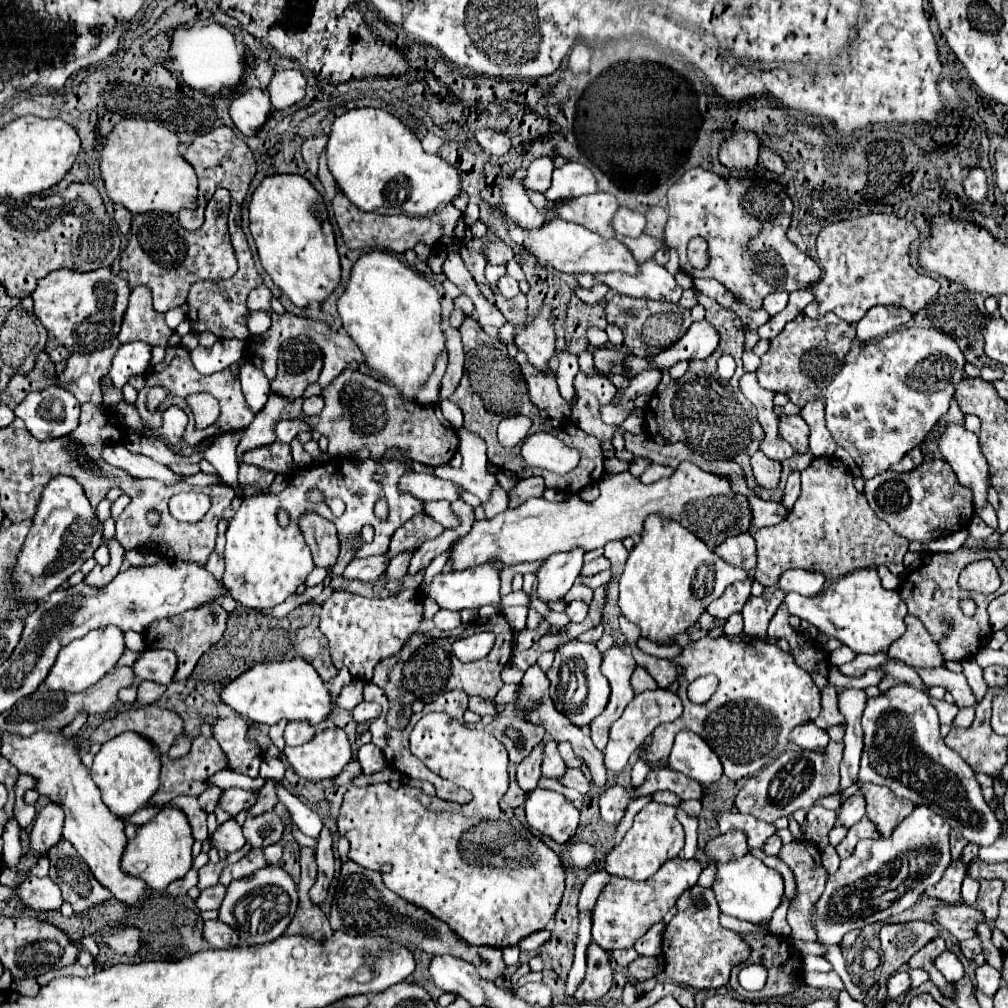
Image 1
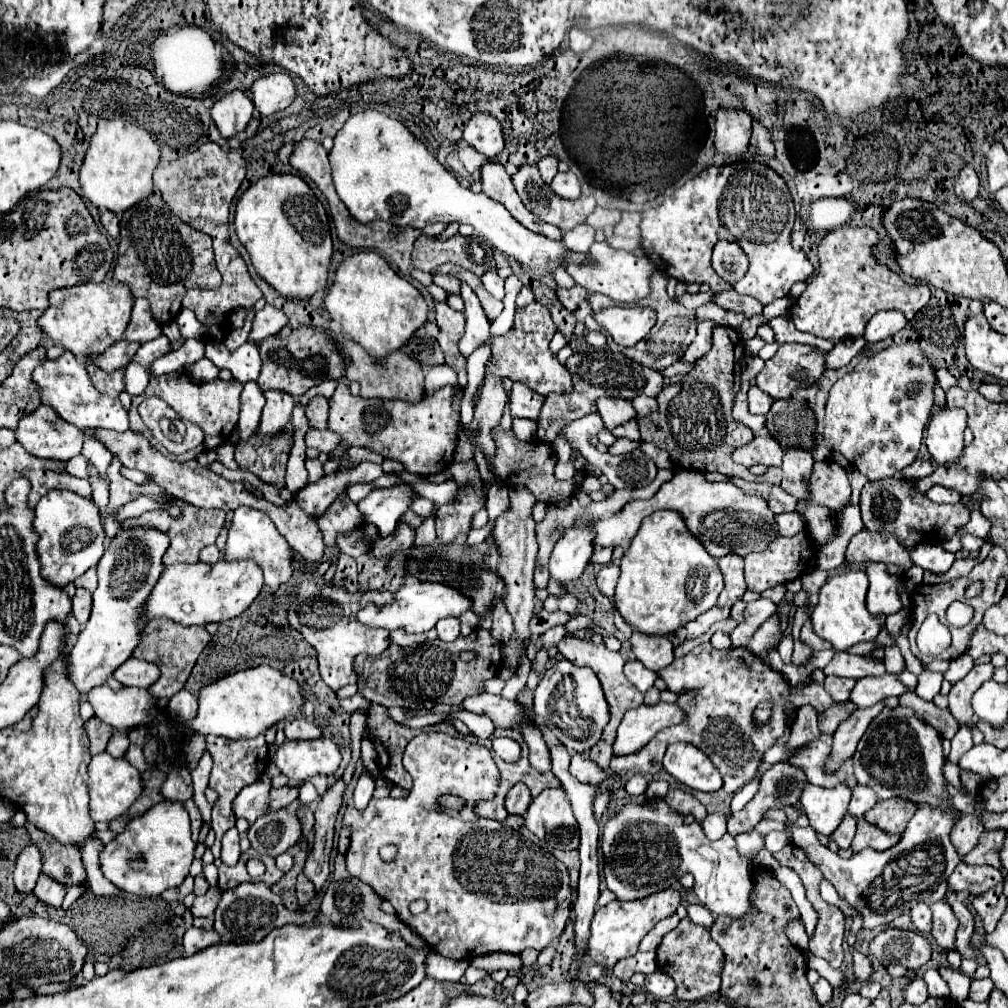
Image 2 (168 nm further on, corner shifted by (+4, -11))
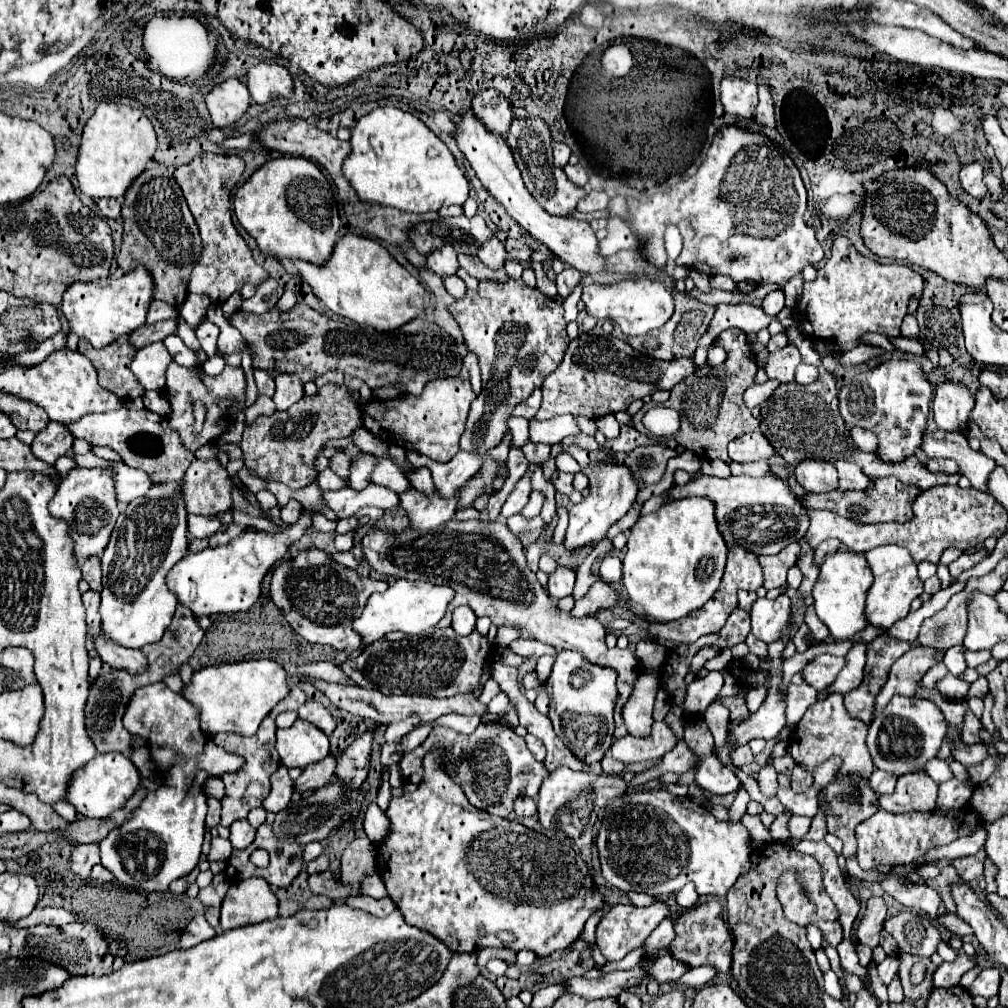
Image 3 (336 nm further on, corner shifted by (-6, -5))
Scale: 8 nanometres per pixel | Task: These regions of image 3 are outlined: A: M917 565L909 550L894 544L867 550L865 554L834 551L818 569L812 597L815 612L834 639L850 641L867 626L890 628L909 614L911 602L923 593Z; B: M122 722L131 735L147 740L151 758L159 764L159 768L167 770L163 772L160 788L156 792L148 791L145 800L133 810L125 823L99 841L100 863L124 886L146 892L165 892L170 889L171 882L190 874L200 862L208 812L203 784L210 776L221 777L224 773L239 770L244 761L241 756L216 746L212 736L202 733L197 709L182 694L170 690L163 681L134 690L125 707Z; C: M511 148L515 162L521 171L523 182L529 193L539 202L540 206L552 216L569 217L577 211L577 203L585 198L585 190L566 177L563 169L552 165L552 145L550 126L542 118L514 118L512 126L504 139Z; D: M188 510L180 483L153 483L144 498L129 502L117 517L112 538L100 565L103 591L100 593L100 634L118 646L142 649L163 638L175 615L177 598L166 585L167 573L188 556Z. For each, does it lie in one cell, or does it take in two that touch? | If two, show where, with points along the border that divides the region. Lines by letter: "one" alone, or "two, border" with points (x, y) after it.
A: two, border (864, 554), (873, 577), (866, 594), (864, 606), (864, 614), (869, 624)
B: one
C: one
D: one

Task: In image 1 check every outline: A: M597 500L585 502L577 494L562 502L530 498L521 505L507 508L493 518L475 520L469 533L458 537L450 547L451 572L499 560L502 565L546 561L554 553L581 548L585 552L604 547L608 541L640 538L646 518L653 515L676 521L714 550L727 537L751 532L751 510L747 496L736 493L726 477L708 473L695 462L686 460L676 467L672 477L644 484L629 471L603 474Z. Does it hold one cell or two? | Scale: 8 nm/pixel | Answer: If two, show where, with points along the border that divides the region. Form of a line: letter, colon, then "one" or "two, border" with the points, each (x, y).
A: one

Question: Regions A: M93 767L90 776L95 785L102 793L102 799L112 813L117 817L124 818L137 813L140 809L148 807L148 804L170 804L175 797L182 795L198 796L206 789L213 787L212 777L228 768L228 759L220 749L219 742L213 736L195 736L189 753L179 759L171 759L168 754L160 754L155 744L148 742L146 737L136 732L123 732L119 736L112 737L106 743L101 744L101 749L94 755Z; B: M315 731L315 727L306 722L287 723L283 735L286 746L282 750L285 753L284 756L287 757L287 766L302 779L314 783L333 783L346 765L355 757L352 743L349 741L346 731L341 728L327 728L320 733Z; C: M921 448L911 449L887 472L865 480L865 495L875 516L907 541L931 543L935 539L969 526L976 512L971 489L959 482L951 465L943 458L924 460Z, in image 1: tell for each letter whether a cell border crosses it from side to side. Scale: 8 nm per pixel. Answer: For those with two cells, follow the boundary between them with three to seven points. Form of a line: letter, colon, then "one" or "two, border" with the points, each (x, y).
A: two, border (161, 754), (159, 785), (149, 799), (150, 803)
B: two, border (316, 733), (303, 744), (286, 746)
C: two, border (924, 460), (917, 467), (908, 471), (895, 472), (890, 470)

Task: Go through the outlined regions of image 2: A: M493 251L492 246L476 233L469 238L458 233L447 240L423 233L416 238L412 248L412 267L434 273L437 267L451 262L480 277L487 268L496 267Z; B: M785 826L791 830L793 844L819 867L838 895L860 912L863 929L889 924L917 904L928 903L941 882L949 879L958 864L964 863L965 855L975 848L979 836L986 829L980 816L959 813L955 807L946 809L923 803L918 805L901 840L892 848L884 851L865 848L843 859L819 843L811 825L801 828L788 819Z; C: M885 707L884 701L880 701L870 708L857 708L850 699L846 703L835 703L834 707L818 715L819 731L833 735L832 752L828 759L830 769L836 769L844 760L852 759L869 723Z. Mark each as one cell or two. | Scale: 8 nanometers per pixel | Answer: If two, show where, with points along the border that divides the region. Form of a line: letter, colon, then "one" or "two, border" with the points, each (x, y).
A: one
B: two, border (960, 813), (949, 837), (956, 851), (964, 856)
C: two, border (857, 708), (836, 728), (833, 735)

